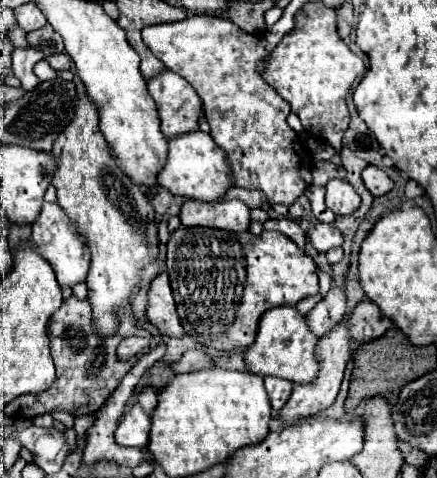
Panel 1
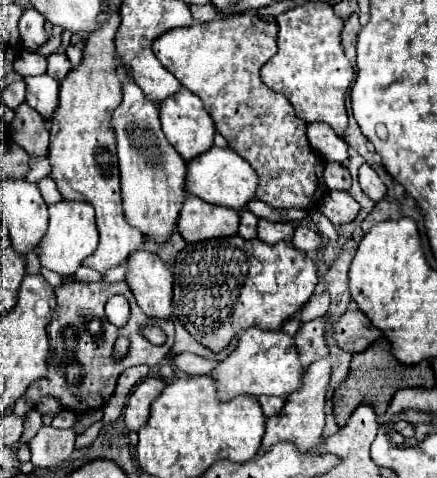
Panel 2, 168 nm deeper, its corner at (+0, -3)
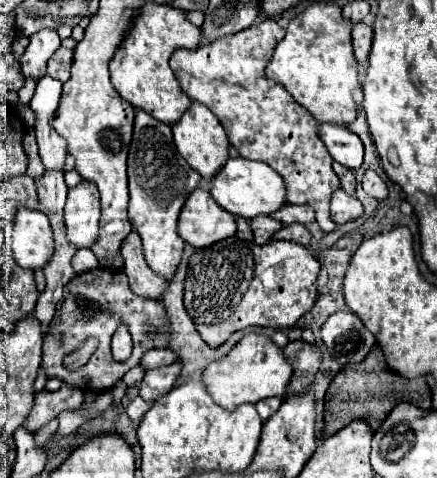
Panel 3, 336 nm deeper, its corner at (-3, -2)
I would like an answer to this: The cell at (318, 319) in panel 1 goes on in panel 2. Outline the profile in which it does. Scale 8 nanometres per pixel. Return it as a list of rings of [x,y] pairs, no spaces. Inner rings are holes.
[[[330,316],[314,318],[296,332],[294,340],[298,344],[298,350],[302,354],[302,364],[308,368],[314,360],[320,360],[322,356],[328,356],[328,344],[326,344],[326,322],[330,322]]]

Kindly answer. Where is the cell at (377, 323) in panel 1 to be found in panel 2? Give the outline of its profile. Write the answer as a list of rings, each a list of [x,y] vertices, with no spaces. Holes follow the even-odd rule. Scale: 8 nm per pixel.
[[[348,310],[340,316],[340,320],[334,324],[334,338],[340,348],[348,352],[362,352],[366,350],[374,340],[382,336],[382,330],[372,326],[370,318],[360,310]]]

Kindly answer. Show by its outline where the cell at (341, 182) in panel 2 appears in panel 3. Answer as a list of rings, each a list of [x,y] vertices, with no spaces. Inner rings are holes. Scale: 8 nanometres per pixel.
[[[333,163],[333,171],[335,171],[337,177],[341,179],[341,187],[343,187],[343,191],[355,195],[355,175],[353,175],[353,171],[347,169],[347,167],[341,167],[339,163]]]

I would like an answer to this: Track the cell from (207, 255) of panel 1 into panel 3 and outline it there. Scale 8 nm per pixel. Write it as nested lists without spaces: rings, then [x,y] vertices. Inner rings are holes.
[[[229,237],[213,243],[211,247],[197,249],[189,261],[185,277],[185,309],[193,319],[199,335],[209,347],[219,347],[235,331],[241,331],[251,325],[289,329],[293,327],[317,301],[317,275],[319,261],[313,253],[291,241],[269,241],[267,245],[257,245],[253,241],[241,241]]]

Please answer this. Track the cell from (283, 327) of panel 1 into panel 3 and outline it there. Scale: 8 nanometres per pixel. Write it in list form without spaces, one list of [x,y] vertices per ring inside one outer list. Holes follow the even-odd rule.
[[[249,333],[225,355],[225,359],[213,361],[209,367],[205,367],[201,381],[217,405],[227,411],[235,411],[243,403],[257,403],[265,397],[281,397],[291,375],[293,369],[281,355],[281,349],[269,337]]]

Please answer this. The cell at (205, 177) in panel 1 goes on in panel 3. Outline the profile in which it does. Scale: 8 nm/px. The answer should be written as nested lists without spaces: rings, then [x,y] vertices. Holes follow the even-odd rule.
[[[243,157],[229,159],[225,167],[219,171],[219,175],[211,179],[211,189],[209,189],[213,199],[225,211],[229,211],[235,217],[245,217],[245,219],[253,219],[257,215],[271,215],[277,209],[281,209],[287,203],[285,191],[287,191],[285,181],[275,169],[271,169],[269,165],[261,161],[249,161]]]

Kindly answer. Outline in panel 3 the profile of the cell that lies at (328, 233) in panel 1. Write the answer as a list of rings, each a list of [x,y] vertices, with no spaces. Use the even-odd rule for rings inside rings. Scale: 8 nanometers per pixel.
[[[293,223],[289,227],[281,227],[271,239],[285,239],[285,241],[293,241],[293,243],[299,243],[299,245],[309,245],[311,235],[309,235],[305,225]]]

